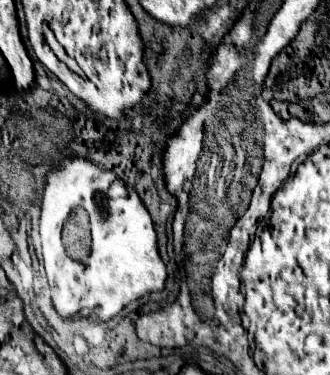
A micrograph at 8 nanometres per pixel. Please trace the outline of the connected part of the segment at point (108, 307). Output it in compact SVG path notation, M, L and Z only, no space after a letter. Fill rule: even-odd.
M86 158L62 160L58 170L46 178L40 216L42 254L54 308L64 320L74 320L92 308L88 316L94 322L108 322L128 304L146 294L162 292L166 286L168 268L158 254L152 218L134 190L128 188L126 198L112 198L110 186L114 180L112 172L104 172ZM74 208L82 208L92 224L92 254L84 264L68 258L62 244L62 228Z

